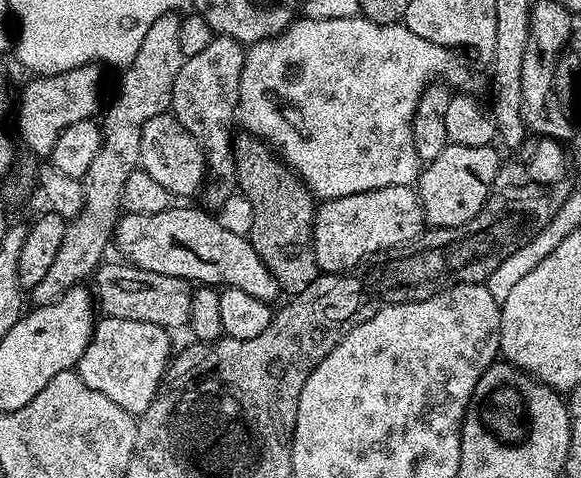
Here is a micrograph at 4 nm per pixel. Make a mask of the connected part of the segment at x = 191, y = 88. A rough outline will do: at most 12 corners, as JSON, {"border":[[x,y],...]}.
{"border":[[244,47],[186,57],[171,114],[205,155],[211,210],[236,189],[231,126]]}

